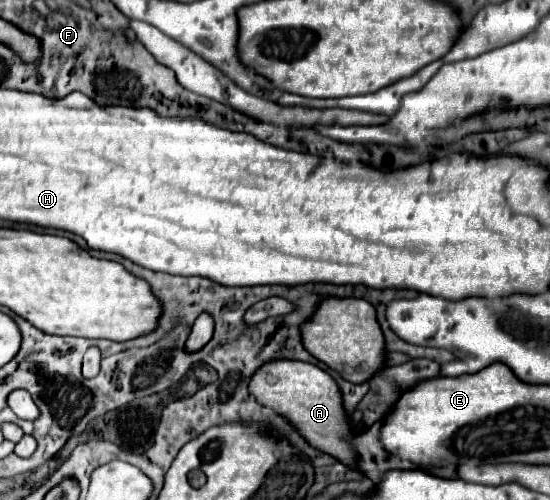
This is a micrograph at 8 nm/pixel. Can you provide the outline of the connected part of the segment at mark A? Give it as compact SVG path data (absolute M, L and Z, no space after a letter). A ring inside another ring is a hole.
M269 360L265 362L249 382L249 394L255 396L259 406L271 408L279 414L283 414L295 430L317 450L335 456L347 466L357 466L365 476L369 476L375 484L381 480L381 474L385 470L393 468L419 468L411 462L403 462L379 446L377 440L377 428L381 422L373 424L367 432L355 436L351 434L349 422L343 412L341 404L341 392L335 384L335 380L321 370L319 366L297 362L297 360Z

